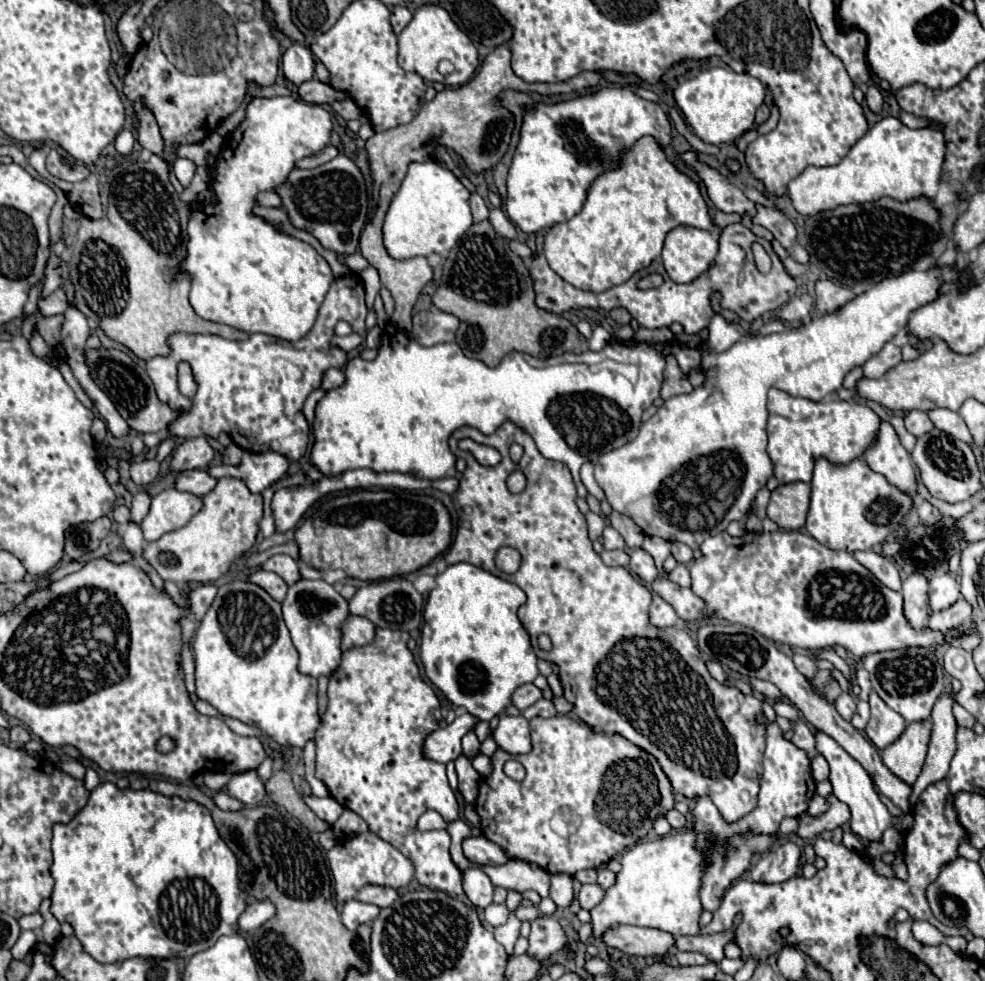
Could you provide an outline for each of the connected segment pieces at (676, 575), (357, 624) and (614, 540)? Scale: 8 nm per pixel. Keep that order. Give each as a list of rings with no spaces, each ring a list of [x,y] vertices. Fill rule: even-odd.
[[[677,564],[677,568],[675,568],[667,578],[673,580],[675,584],[679,584],[679,586],[691,586],[689,570],[687,570],[687,566],[683,566],[683,564]]]
[[[349,616],[345,620],[345,624],[341,626],[343,632],[343,642],[341,642],[341,650],[349,650],[355,646],[365,646],[371,644],[375,638],[375,626],[373,622],[369,622],[363,616]]]
[[[605,526],[605,530],[603,530],[603,548],[605,548],[605,550],[625,548],[623,536],[621,536],[613,526]]]

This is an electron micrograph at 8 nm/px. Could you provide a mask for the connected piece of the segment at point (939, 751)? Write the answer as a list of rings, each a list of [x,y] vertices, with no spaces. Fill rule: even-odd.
[[[941,694],[939,700],[935,702],[935,706],[933,706],[933,712],[931,712],[933,734],[931,734],[925,766],[921,770],[921,776],[913,784],[913,800],[929,784],[943,780],[945,774],[949,772],[949,762],[951,762],[951,758],[957,750],[955,748],[957,746],[955,744],[957,722],[955,722],[955,716],[953,716],[951,708],[953,708],[953,698],[949,694]]]

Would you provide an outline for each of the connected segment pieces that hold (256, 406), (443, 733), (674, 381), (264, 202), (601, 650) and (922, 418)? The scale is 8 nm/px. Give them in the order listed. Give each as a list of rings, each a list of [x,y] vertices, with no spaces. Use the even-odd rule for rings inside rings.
[[[373,266],[361,274],[335,278],[319,308],[315,326],[297,342],[279,340],[267,334],[251,334],[247,340],[225,340],[213,334],[187,332],[175,332],[169,336],[167,346],[171,352],[165,358],[151,358],[147,362],[147,374],[155,384],[159,400],[169,404],[173,410],[183,410],[183,414],[169,426],[171,436],[211,436],[217,440],[219,432],[227,432],[239,448],[249,452],[243,452],[243,462],[237,468],[219,464],[209,466],[207,472],[213,478],[241,478],[251,492],[263,492],[269,488],[287,472],[289,464],[299,460],[307,450],[309,424],[301,414],[305,398],[319,388],[327,368],[343,368],[347,364],[347,354],[329,344],[335,324],[339,320],[347,320],[357,334],[365,334],[367,308],[371,308],[379,288],[379,274]],[[179,362],[187,362],[191,366],[193,380],[197,384],[197,394],[193,398],[185,398],[177,388]]]
[[[471,714],[457,716],[451,724],[445,728],[437,728],[423,740],[423,756],[441,764],[447,764],[455,760],[461,750],[461,738],[477,724],[477,718]]]
[[[667,354],[665,356],[665,372],[663,372],[663,386],[661,386],[661,398],[667,400],[671,396],[677,396],[677,394],[687,394],[693,390],[691,382],[685,378],[685,374],[681,372],[679,364],[677,364],[677,358],[673,354]]]
[[[261,192],[257,195],[257,202],[261,206],[281,207],[281,200],[275,192]]]
[[[505,422],[489,436],[477,432],[477,428],[461,426],[449,436],[449,448],[455,456],[465,458],[467,468],[463,472],[463,482],[459,480],[457,492],[461,518],[455,540],[445,552],[445,562],[469,562],[485,568],[487,572],[517,584],[527,594],[527,604],[517,610],[517,616],[531,636],[537,658],[559,666],[565,698],[573,706],[577,718],[605,734],[621,734],[655,756],[665,776],[669,776],[673,792],[685,798],[709,796],[727,824],[733,824],[741,820],[741,816],[753,812],[759,796],[759,782],[763,774],[761,758],[765,750],[765,728],[755,720],[763,712],[761,700],[711,678],[693,638],[683,628],[653,628],[649,624],[649,588],[627,568],[607,566],[601,556],[593,552],[585,516],[575,504],[577,492],[569,468],[557,460],[543,458],[533,438],[513,422]],[[461,438],[473,438],[479,444],[497,448],[503,460],[497,466],[481,466],[471,452],[459,450],[457,442]],[[513,442],[521,444],[525,450],[519,464],[509,458],[509,446]],[[515,468],[519,468],[527,478],[527,486],[519,494],[511,494],[505,486],[507,476]],[[501,546],[519,550],[521,568],[515,574],[503,574],[495,568],[495,552]],[[539,634],[547,634],[551,638],[551,652],[543,652],[539,648]]]
[[[911,410],[911,412],[907,412],[905,414],[905,426],[915,436],[923,436],[925,432],[933,430],[933,422],[929,420],[927,412],[923,412],[923,410]]]

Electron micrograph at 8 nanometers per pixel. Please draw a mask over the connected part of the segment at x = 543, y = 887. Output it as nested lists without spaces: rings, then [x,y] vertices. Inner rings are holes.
[[[509,860],[501,866],[479,866],[481,870],[485,870],[485,874],[493,880],[493,886],[501,886],[501,888],[515,888],[519,892],[523,890],[535,890],[539,892],[541,898],[549,896],[549,872],[545,872],[543,868],[533,870],[527,862],[523,860]]]

